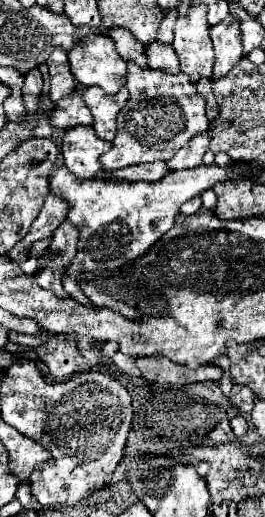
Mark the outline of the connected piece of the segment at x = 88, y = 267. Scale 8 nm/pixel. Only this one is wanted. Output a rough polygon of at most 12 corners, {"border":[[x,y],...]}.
{"border":[[56,165],[84,273],[140,257],[188,199],[238,169],[198,165],[156,183],[76,179]]}

